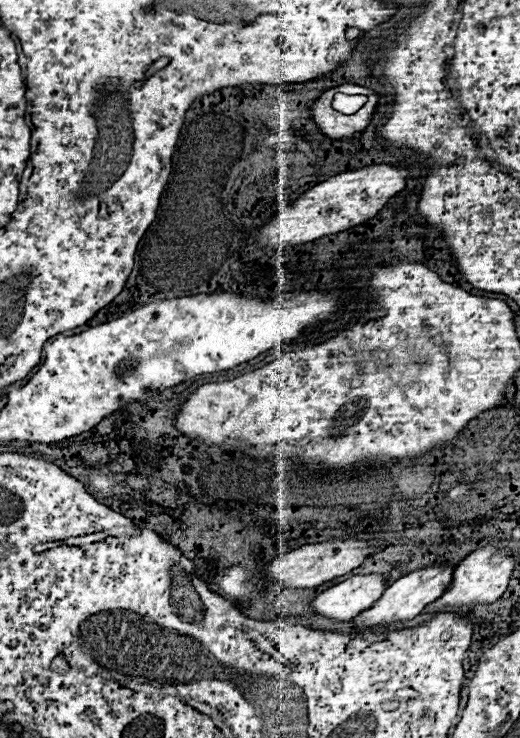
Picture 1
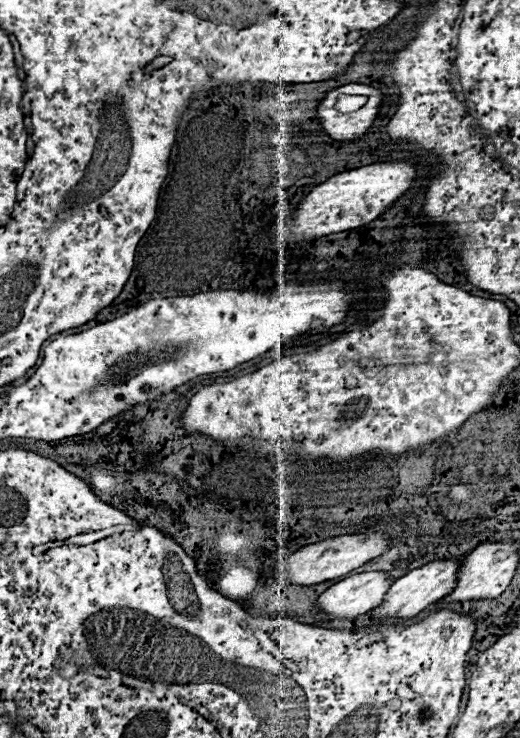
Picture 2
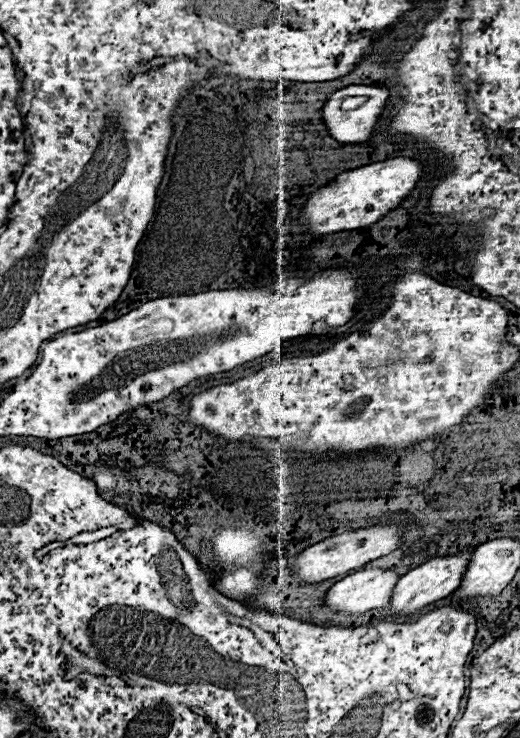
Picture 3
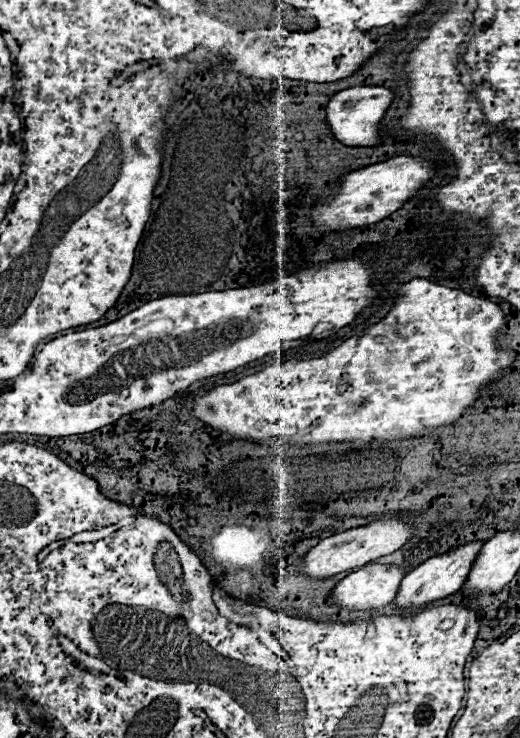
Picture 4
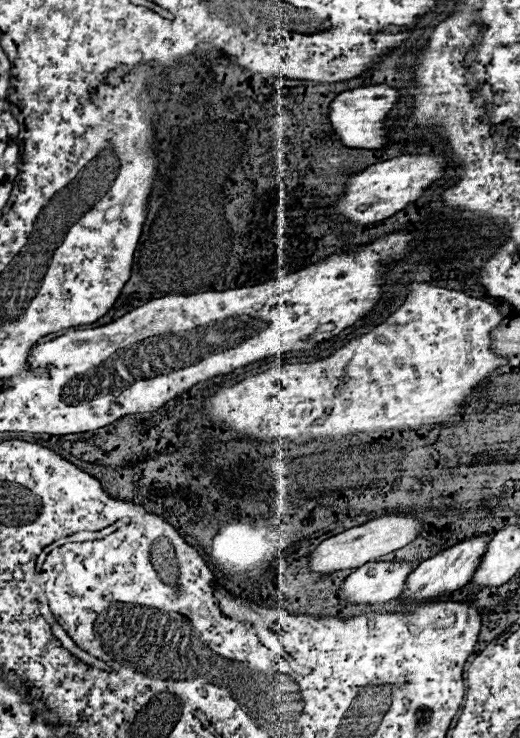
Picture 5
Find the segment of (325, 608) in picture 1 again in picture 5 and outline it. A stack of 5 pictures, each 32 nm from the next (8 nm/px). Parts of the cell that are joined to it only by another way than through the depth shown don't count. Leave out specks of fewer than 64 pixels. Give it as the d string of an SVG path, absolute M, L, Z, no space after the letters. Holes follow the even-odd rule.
M368 562L354 570L338 588L338 598L352 606L386 604L400 596L406 576L416 568L408 562Z

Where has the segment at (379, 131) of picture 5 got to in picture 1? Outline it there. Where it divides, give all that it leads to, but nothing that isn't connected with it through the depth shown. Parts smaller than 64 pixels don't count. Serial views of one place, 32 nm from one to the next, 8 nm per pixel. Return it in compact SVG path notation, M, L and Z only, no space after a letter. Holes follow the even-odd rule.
M348 82L348 84L334 86L334 88L328 88L326 92L322 92L322 96L308 110L310 110L310 120L318 126L318 130L322 134L326 134L334 140L342 140L342 138L352 138L354 132L362 132L368 126L376 104L378 104L378 96L372 90ZM338 92L362 94L362 96L368 96L368 102L356 113L344 115L332 110L332 106L330 106L334 94L338 94Z

